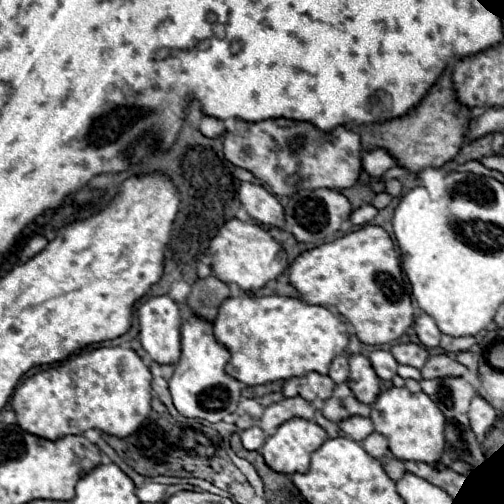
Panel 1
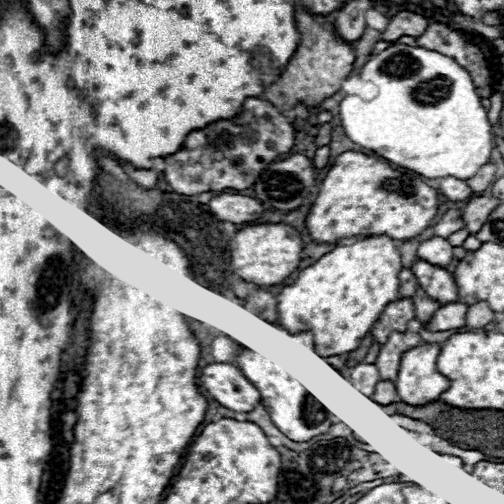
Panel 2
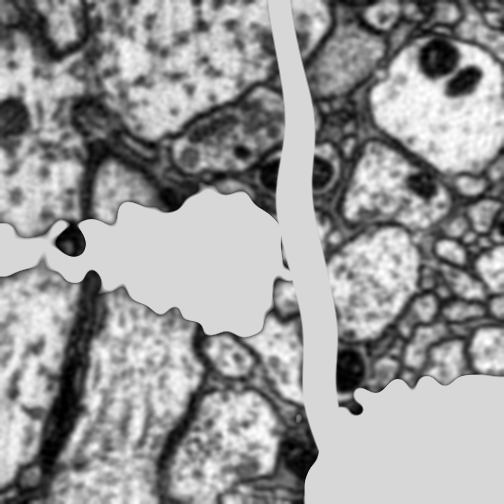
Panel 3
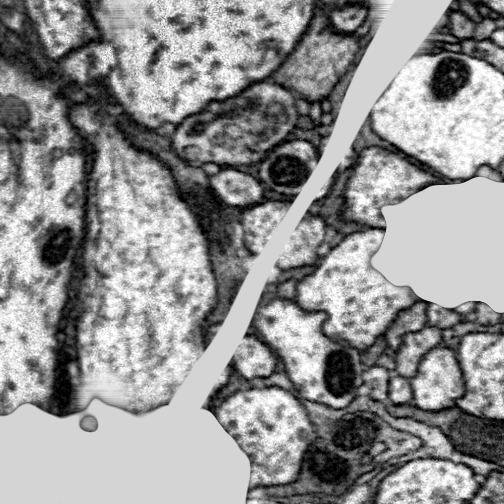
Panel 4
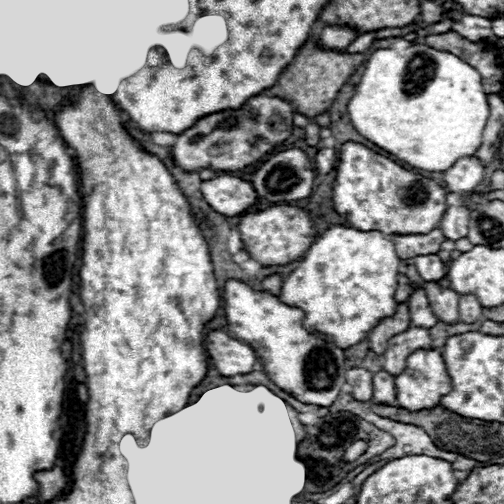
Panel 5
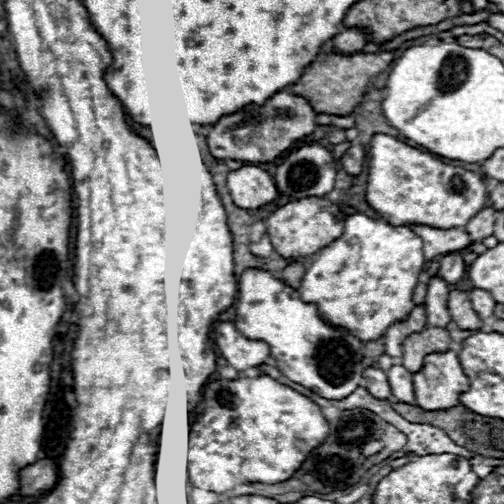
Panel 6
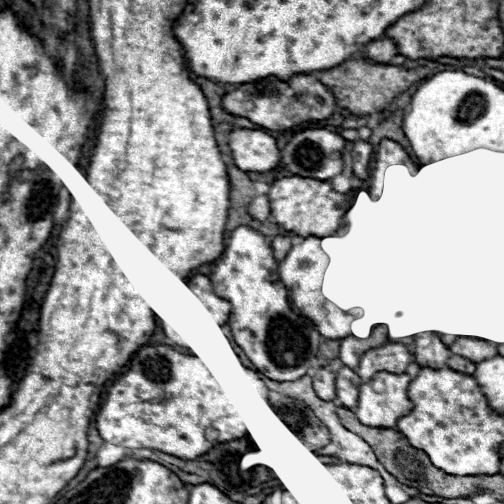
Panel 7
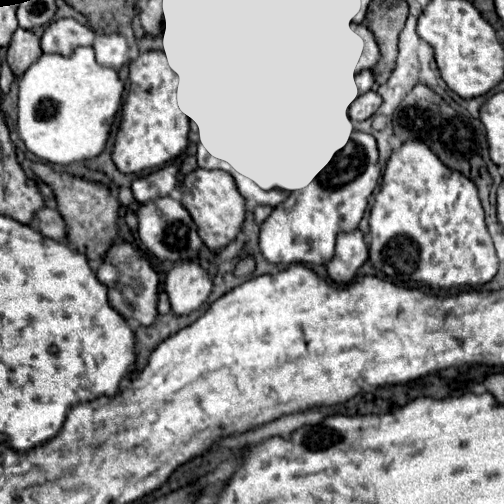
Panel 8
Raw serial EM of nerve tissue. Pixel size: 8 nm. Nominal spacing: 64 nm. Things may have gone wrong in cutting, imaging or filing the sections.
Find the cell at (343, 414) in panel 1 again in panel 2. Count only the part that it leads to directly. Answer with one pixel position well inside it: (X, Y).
(426, 308)

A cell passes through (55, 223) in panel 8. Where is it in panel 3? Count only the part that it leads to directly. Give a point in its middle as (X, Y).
(383, 14)

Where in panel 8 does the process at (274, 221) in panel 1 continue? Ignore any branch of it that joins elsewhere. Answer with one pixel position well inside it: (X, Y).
(188, 285)

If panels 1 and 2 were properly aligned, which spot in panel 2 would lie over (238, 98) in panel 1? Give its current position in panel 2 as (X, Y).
(152, 144)

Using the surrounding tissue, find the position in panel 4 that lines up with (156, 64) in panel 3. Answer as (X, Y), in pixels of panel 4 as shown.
(154, 56)

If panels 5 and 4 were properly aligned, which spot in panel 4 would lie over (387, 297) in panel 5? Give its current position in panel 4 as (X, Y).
(403, 298)

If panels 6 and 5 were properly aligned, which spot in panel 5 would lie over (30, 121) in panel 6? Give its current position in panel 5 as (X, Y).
(34, 127)

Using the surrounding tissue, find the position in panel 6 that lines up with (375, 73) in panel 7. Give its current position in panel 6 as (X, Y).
(342, 73)

